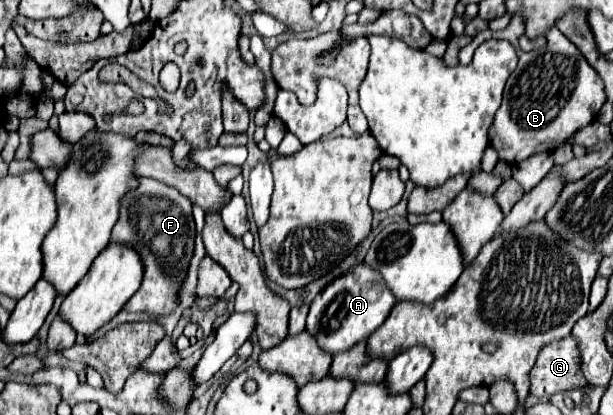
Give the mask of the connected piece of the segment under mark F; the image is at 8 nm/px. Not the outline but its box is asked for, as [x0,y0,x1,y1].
[110,177,196,315]

